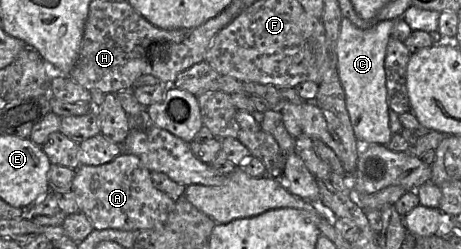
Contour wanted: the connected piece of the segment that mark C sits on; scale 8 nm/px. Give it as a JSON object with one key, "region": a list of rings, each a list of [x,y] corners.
{"region":[[[342,18],[335,47],[335,66],[345,92],[346,108],[356,139],[361,145],[387,145],[393,133],[389,126],[385,56],[394,20],[383,20],[374,27],[360,29]]]}

